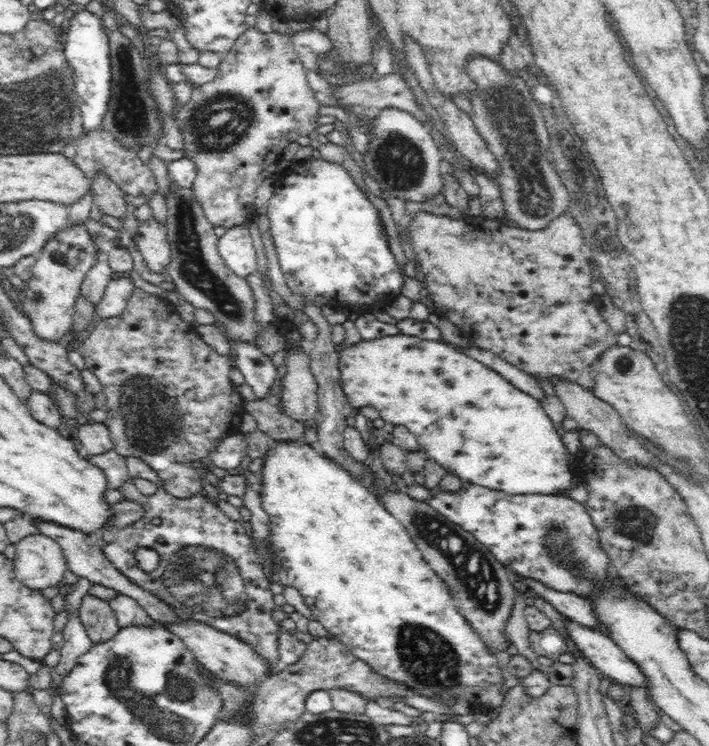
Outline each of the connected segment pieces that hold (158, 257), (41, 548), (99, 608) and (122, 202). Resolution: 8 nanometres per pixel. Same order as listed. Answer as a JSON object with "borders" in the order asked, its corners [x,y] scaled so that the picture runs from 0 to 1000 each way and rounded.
{"borders":[[[[220,295],[203,298],[193,306],[188,318],[203,351],[214,365],[234,366],[237,354],[241,353],[241,331],[236,320],[236,304],[226,303]]],[[[45,716],[27,724],[18,764],[31,784],[59,792],[82,784],[97,764],[87,736],[61,716]]],[[[124,794],[113,815],[113,832],[133,862],[155,858],[171,845],[155,808]]],[[[147,232],[128,240],[128,263],[131,273],[154,291],[172,296],[181,292],[181,264],[173,255]]]]}

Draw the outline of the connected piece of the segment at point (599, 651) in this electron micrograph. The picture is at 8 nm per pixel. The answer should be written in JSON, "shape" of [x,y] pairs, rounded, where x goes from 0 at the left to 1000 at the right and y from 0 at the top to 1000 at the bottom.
{"shape":[[[791,826],[791,834],[798,842],[800,854],[810,861],[818,878],[845,901],[860,906],[884,922],[911,922],[911,908],[903,899],[901,891],[889,885],[884,875],[862,854],[843,845],[814,836],[801,827]]]}

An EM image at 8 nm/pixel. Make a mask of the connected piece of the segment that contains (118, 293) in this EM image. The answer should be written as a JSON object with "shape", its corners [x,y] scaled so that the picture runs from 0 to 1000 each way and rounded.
{"shape":[[[162,369],[148,386],[144,405],[134,410],[135,425],[155,426],[172,421],[189,387],[189,379],[181,369]]]}

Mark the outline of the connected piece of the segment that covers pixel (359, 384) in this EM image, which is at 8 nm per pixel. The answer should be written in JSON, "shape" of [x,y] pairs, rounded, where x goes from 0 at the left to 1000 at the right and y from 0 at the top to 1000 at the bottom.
{"shape":[[[564,445],[550,450],[536,450],[536,453],[528,453],[528,456],[511,454],[494,464],[485,464],[477,475],[480,515],[482,515],[482,524],[485,524],[491,539],[504,548],[512,544],[525,544],[525,547],[533,550],[544,567],[550,566],[554,570],[573,572],[587,586],[588,594],[602,611],[612,614],[621,625],[626,625],[632,634],[643,637],[652,643],[660,643],[666,649],[674,649],[695,658],[708,658],[717,664],[774,664],[790,662],[793,657],[801,657],[804,643],[807,643],[805,627],[801,627],[801,606],[798,606],[787,579],[781,576],[779,563],[770,556],[767,547],[759,542],[759,535],[728,520],[709,504],[705,504],[705,500],[683,491],[676,484],[667,483],[659,475],[649,473],[647,469],[638,466],[635,461],[625,457],[595,456],[585,450],[573,450]]]}

